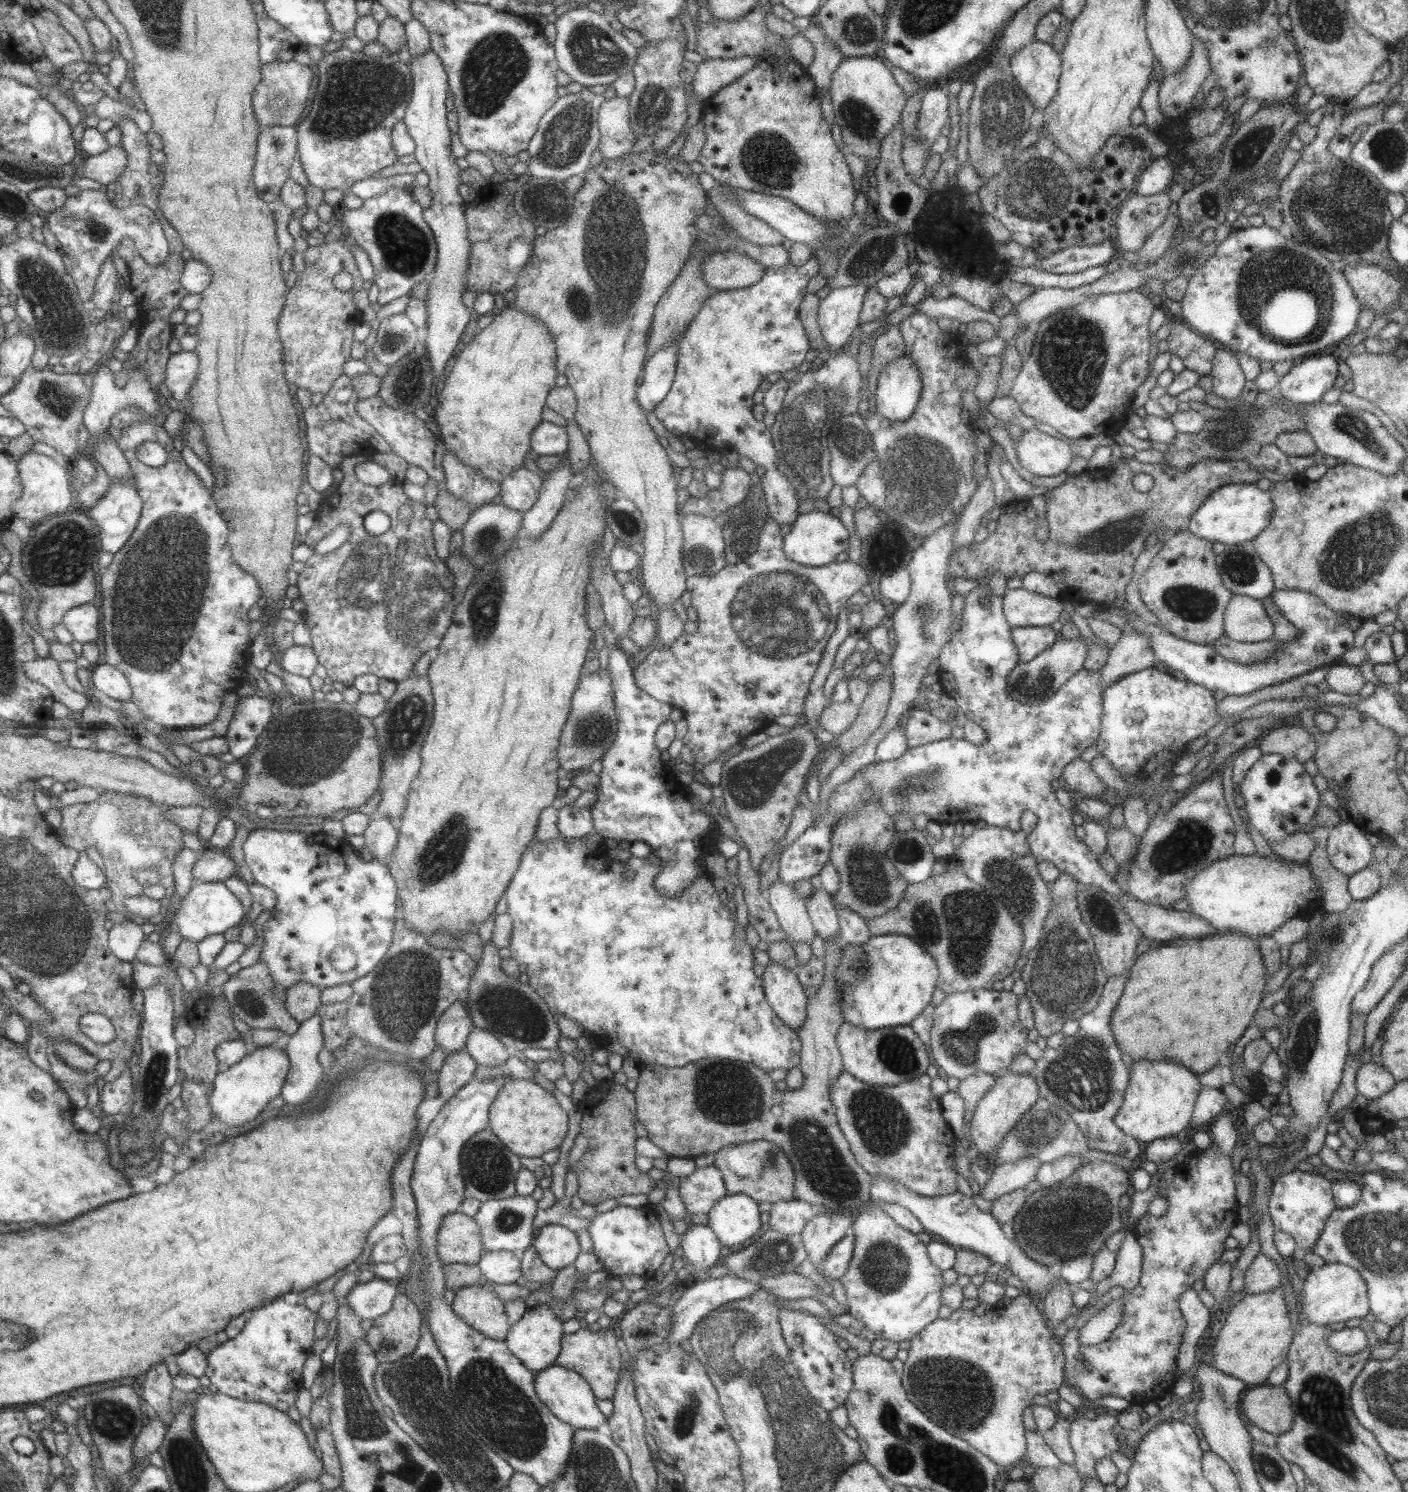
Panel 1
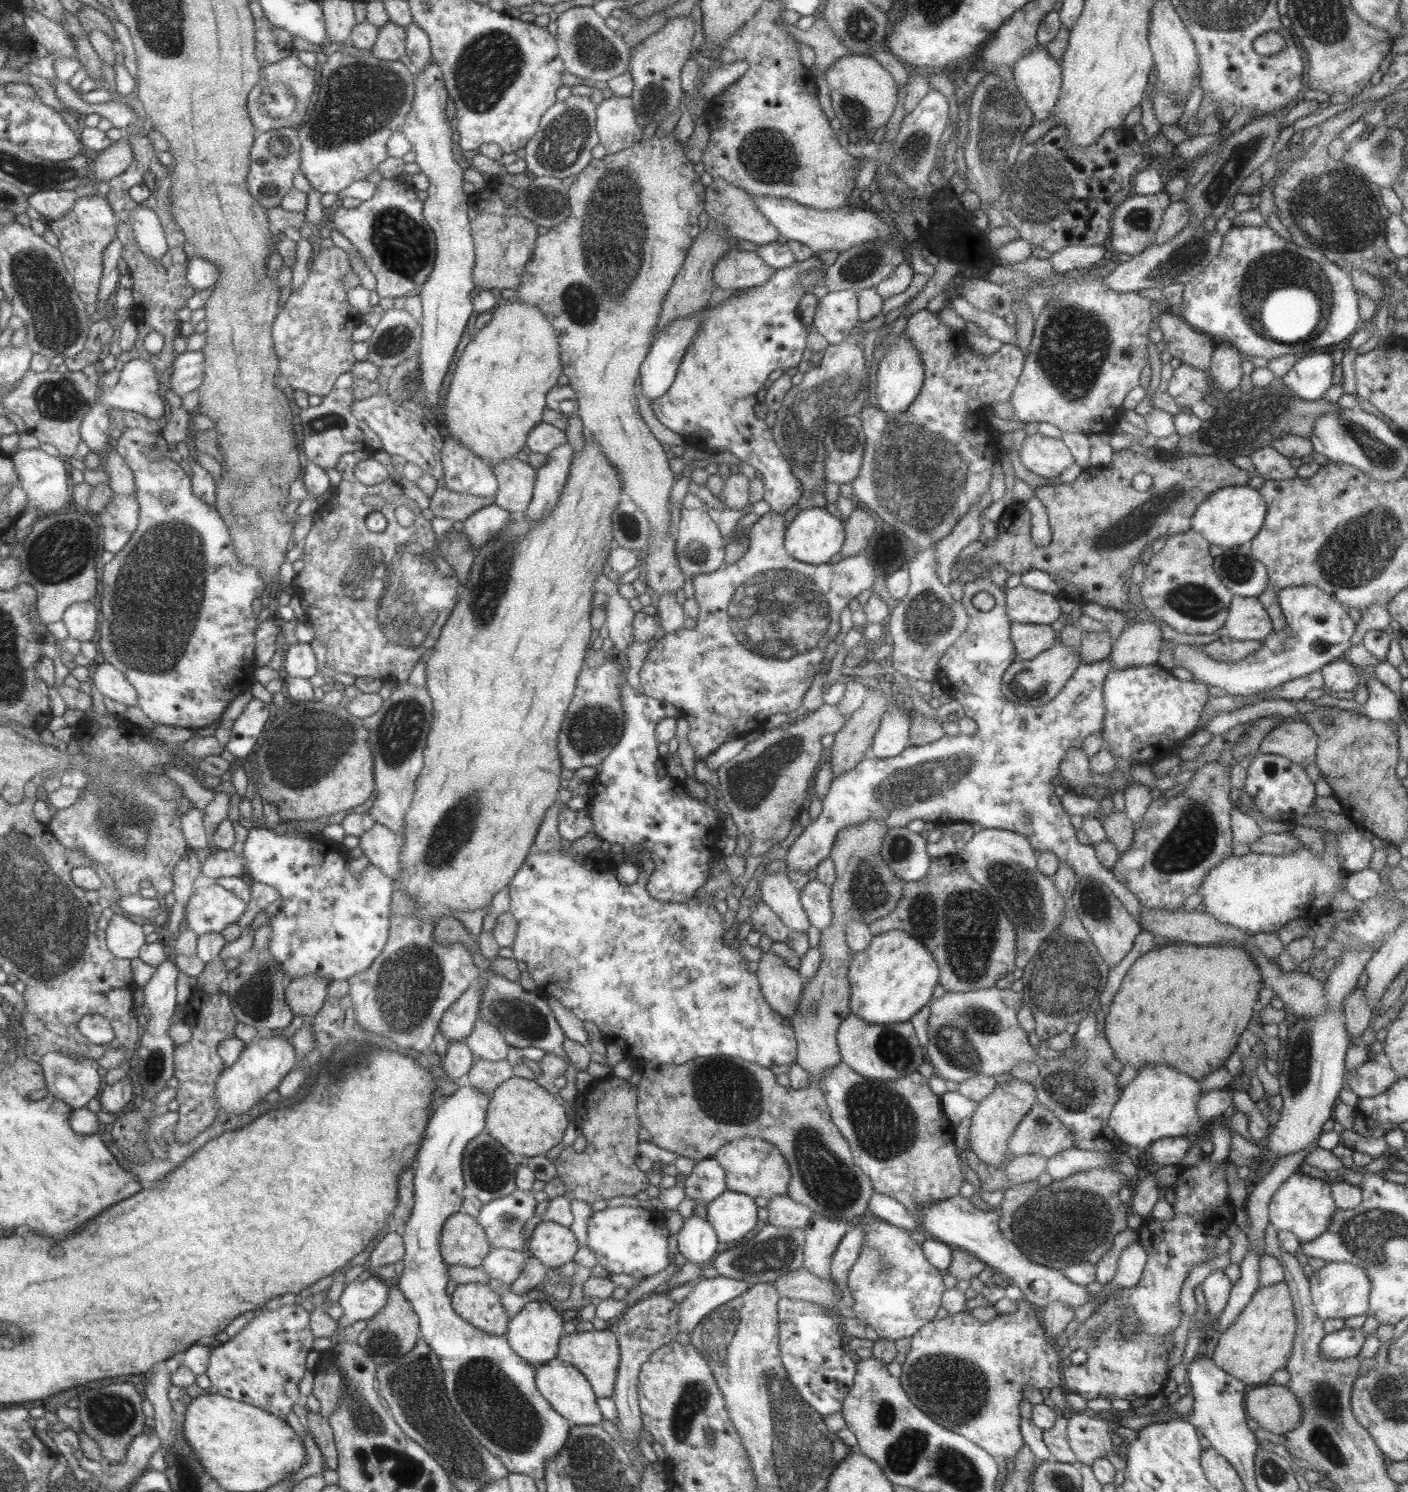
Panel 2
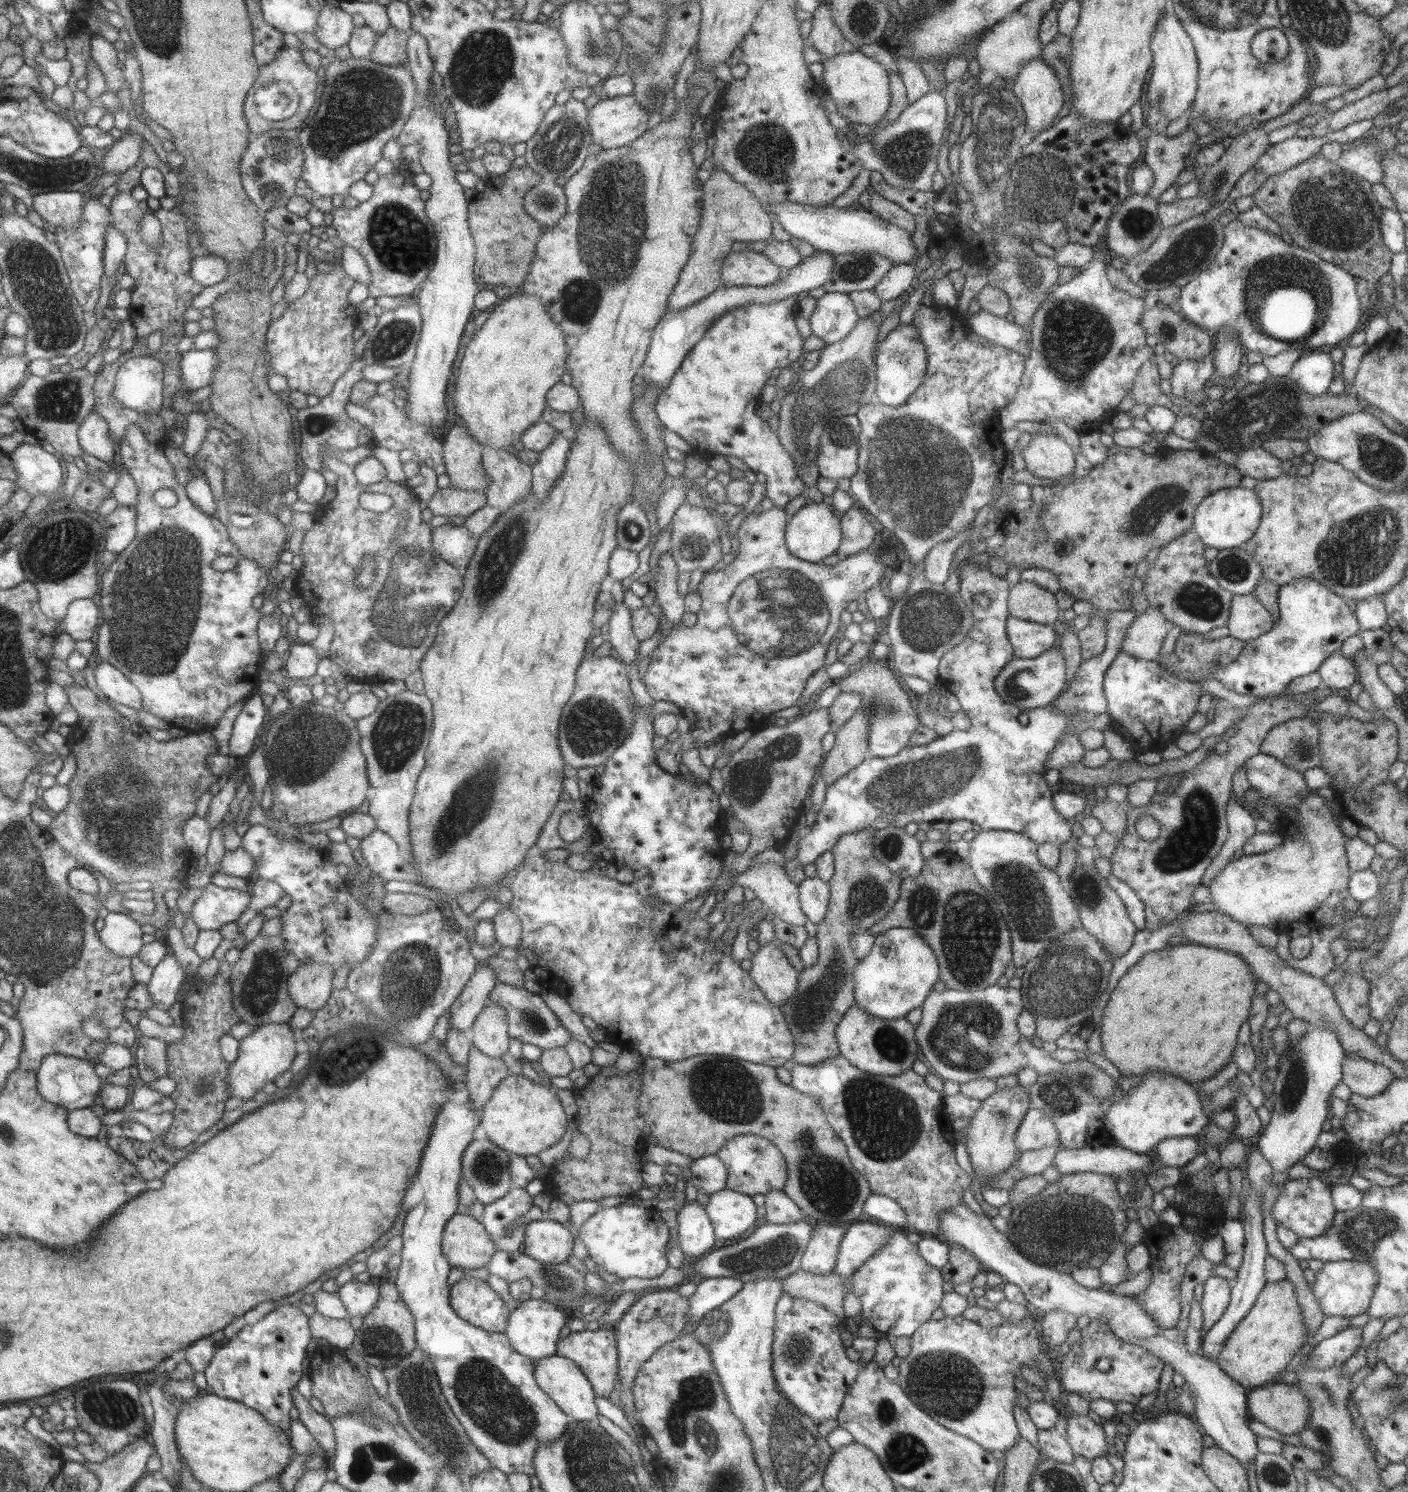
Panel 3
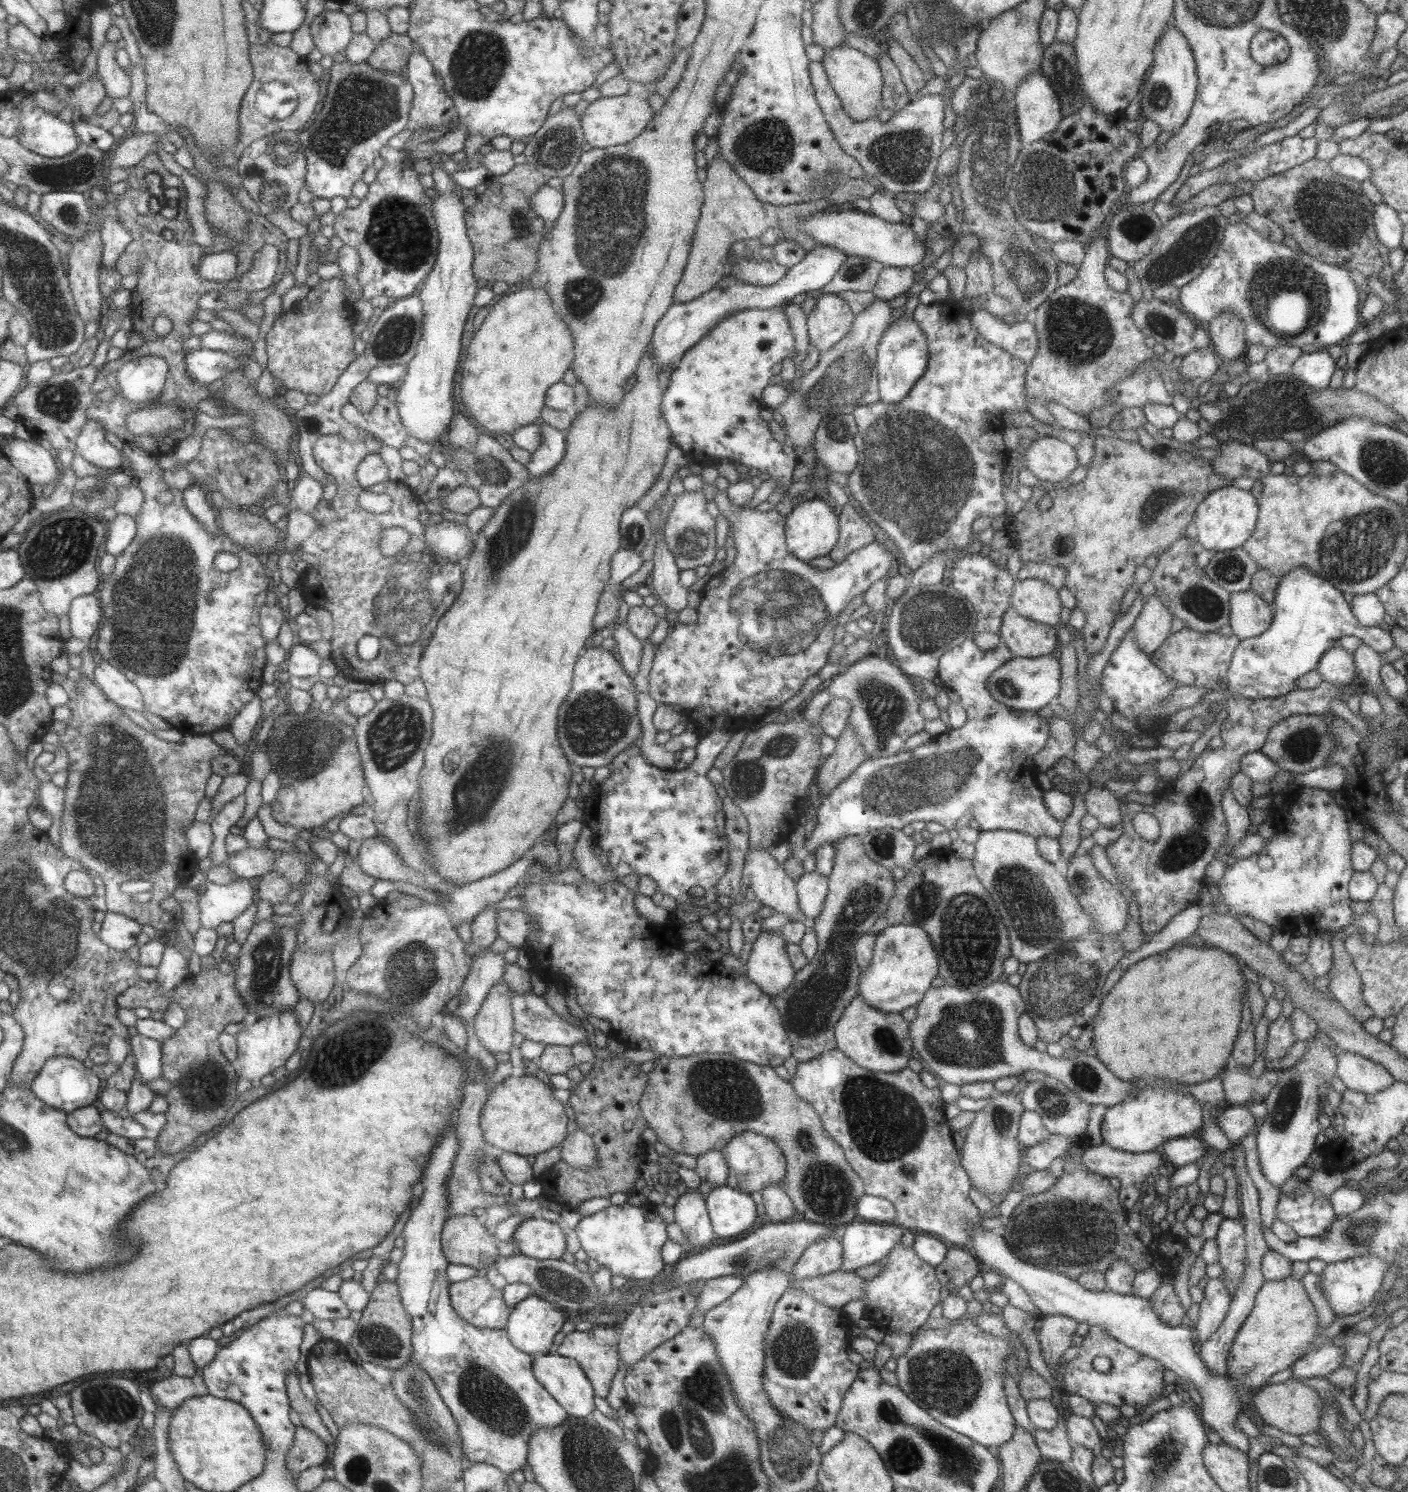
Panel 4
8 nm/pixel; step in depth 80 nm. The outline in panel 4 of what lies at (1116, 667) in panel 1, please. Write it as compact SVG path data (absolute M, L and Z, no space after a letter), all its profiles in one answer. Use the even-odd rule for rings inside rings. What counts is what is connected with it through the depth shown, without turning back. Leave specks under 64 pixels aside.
M1153 593L1142 604L1140 613L1132 624L1135 642L1140 651L1150 654L1170 633L1172 614L1164 606L1159 593Z

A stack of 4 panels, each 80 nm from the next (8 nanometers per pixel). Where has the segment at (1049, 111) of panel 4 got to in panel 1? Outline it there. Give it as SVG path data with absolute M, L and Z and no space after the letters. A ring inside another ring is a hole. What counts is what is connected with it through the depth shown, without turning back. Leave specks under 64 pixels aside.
M1039 40L1020 48L1010 57L1010 74L1037 113L1054 99L1060 62L1060 53L1052 49L1052 44Z

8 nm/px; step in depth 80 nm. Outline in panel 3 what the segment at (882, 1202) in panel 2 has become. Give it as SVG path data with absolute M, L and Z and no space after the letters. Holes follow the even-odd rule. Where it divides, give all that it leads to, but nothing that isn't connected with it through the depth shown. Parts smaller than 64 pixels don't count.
M870 1194L862 1206L863 1219L899 1228L905 1226L903 1209L888 1196Z

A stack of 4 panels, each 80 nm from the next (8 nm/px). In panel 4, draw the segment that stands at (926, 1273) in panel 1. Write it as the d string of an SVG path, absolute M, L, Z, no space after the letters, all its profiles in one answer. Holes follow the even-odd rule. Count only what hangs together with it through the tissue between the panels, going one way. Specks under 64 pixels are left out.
M900 1242L880 1262L876 1262L877 1266L878 1263L883 1265L883 1269L877 1269L875 1278L864 1280L864 1296L866 1300L864 1315L867 1316L871 1324L881 1328L886 1333L906 1332L913 1335L927 1320L929 1310L939 1303L940 1282L935 1278L934 1267L923 1262L911 1247L903 1248Z

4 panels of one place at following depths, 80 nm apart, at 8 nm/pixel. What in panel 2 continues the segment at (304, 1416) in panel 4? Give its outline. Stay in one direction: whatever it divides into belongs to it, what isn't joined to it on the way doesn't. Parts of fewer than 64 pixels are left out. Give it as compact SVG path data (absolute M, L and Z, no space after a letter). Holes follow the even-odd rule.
M308 1410L307 1423L308 1431L322 1452L324 1469L337 1472L340 1463L339 1448L337 1448L334 1430L329 1418Z

